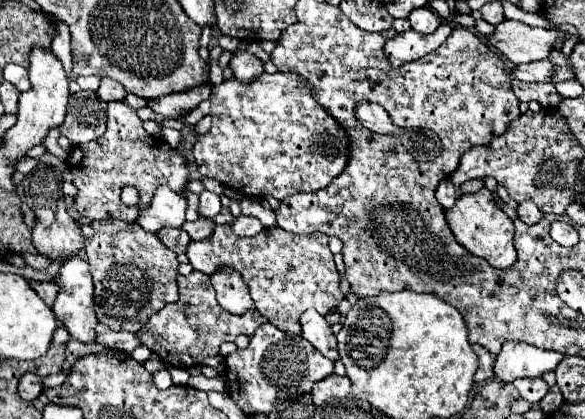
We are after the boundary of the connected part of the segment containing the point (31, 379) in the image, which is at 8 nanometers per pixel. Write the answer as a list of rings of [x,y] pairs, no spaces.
[[[24,373],[18,383],[18,393],[26,401],[34,401],[42,393],[42,377],[34,373]]]

